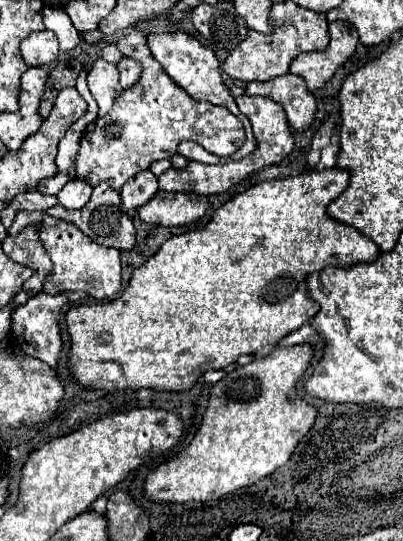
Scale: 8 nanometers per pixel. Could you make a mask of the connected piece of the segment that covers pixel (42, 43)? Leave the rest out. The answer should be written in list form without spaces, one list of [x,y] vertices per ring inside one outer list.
[[[39,31],[23,41],[23,57],[29,67],[53,63],[57,55],[59,55],[59,45],[53,31]]]

